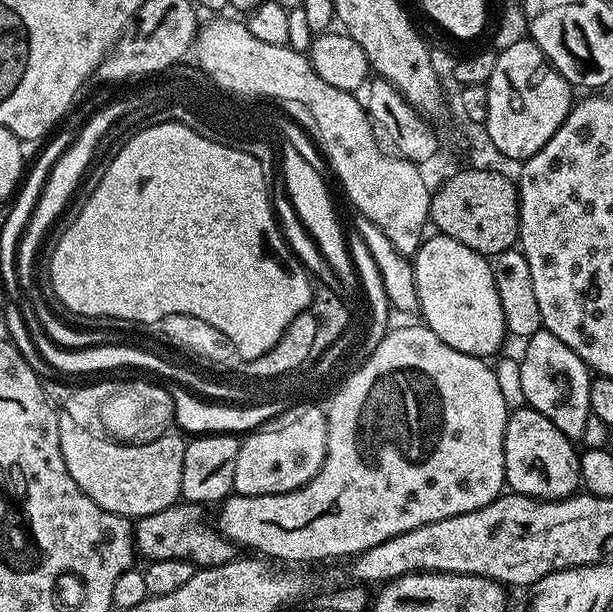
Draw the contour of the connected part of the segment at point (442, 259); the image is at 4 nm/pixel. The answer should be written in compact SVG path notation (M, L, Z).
M432 234L420 245L414 257L416 289L423 323L446 346L462 354L492 358L504 344L506 329L502 302L495 286L495 274L489 257L462 246L454 238Z

